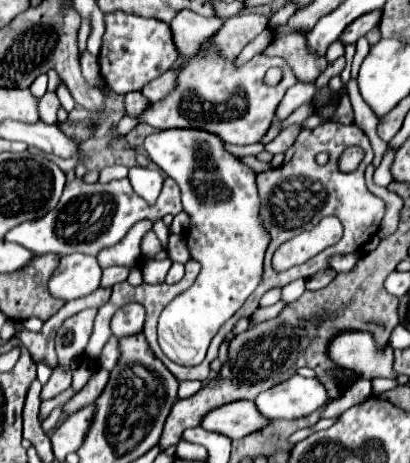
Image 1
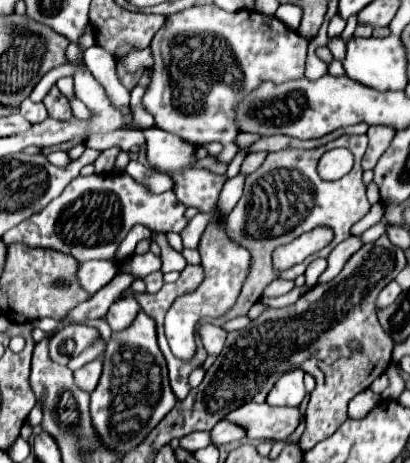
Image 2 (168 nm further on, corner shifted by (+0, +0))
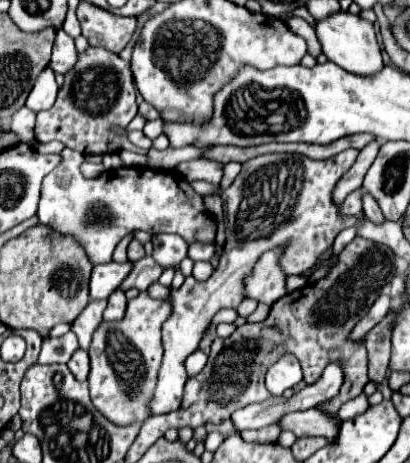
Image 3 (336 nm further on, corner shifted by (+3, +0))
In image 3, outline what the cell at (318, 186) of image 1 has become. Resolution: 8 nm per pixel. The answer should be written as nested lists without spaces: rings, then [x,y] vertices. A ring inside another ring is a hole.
[[[348,148],[326,160],[310,160],[298,154],[264,154],[242,164],[238,178],[222,192],[226,208],[226,244],[222,262],[204,282],[188,276],[180,288],[170,288],[168,300],[172,304],[172,314],[162,326],[164,360],[158,374],[158,386],[150,402],[152,414],[168,414],[180,408],[186,384],[186,356],[198,350],[202,332],[218,310],[240,306],[244,300],[242,284],[254,270],[262,252],[278,248],[278,244],[286,244],[286,252],[282,252],[282,270],[286,274],[300,274],[312,268],[318,258],[332,248],[338,232],[356,226],[356,216],[340,214],[340,206],[334,202],[332,192],[338,180],[352,168],[358,152],[360,150],[356,148]],[[290,162],[296,166],[300,164],[302,168],[290,168]]]

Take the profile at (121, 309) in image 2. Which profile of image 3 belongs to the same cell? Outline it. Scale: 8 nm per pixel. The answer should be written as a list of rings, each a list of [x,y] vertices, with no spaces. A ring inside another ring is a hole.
[[[122,290],[112,292],[110,298],[108,298],[108,306],[104,310],[104,320],[106,322],[118,322],[118,320],[122,320],[122,316],[126,312],[126,302],[128,300],[126,300],[126,296],[124,296]]]

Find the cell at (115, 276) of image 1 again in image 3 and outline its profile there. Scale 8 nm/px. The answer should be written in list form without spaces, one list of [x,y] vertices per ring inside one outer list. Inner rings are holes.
[[[156,234],[152,236],[152,240],[154,240],[152,258],[162,268],[176,268],[186,258],[188,244],[182,240],[182,236],[177,234]]]

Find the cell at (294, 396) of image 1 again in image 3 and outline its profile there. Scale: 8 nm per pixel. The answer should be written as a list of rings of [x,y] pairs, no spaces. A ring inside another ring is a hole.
[[[282,356],[266,372],[266,388],[272,396],[284,396],[288,388],[302,382],[302,368],[294,356]]]

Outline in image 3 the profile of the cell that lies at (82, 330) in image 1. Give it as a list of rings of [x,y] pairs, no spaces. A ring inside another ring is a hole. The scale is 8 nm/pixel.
[[[68,332],[60,338],[46,338],[38,356],[40,364],[66,364],[74,350],[78,350],[78,338],[74,332]]]

